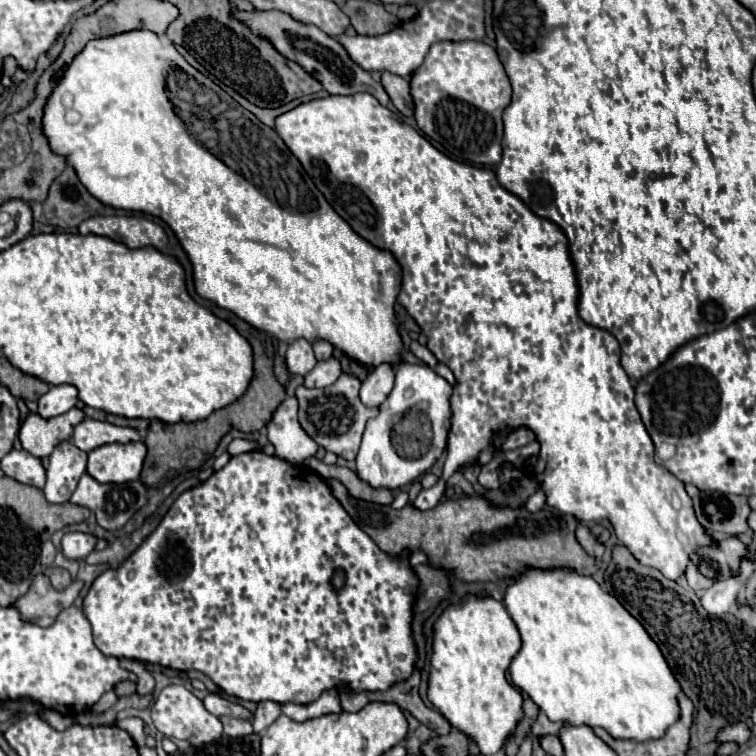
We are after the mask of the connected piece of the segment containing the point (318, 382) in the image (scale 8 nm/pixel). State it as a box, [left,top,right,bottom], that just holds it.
[304,359,342,389]

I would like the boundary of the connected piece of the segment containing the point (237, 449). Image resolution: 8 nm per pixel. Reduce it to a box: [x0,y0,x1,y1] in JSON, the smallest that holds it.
[228,439,260,457]

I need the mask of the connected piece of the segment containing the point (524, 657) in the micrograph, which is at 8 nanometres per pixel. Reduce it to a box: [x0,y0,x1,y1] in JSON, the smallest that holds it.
[504,567,680,741]

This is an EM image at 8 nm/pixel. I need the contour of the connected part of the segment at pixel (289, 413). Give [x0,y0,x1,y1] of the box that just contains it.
[266,397,318,465]

